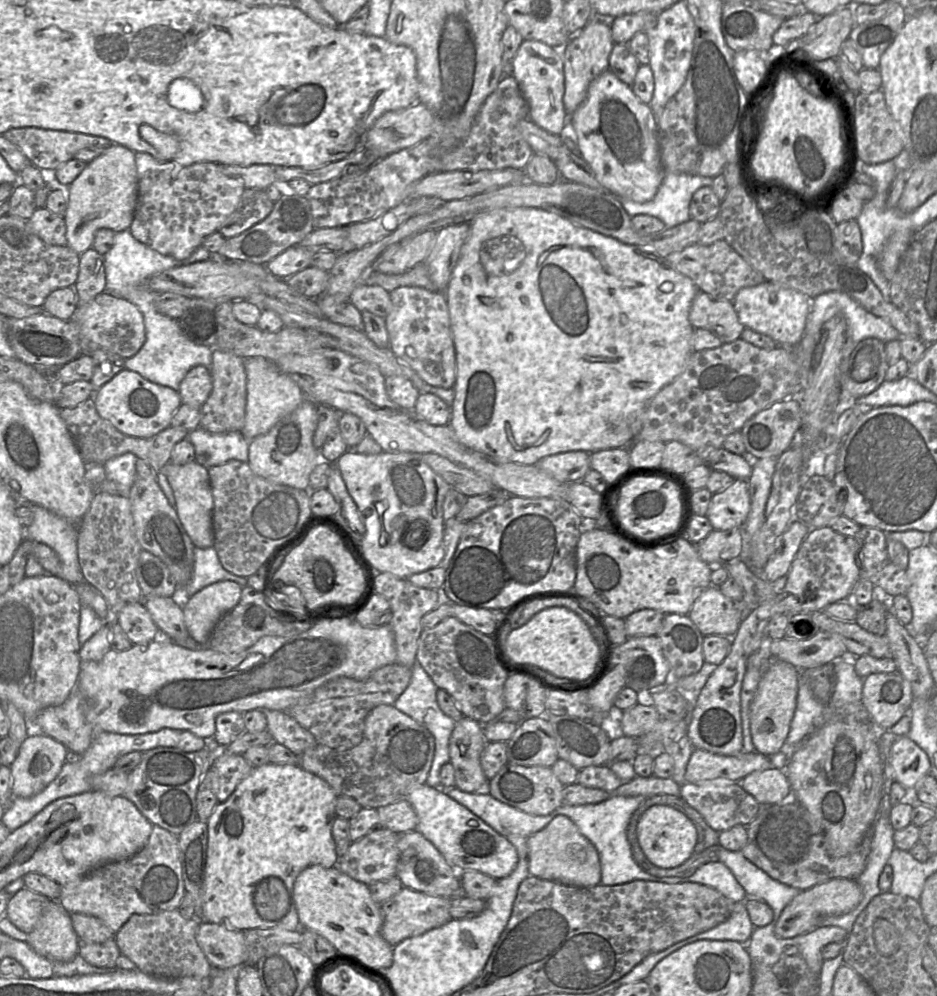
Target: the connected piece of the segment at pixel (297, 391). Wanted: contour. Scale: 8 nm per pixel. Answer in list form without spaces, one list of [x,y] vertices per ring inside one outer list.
[[[251,357],[244,361],[247,377],[247,400],[245,420],[242,429],[239,431],[246,439],[252,439],[267,433],[282,418],[293,412],[304,400],[304,395],[299,386],[286,374],[282,373],[275,363],[263,357]]]

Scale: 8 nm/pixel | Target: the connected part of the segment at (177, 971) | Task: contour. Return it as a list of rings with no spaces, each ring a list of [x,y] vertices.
[[[178,909],[152,915],[132,915],[115,934],[115,940],[121,955],[129,958],[136,965],[136,969],[150,976],[166,979],[183,977],[209,979],[215,968],[198,945],[196,935],[200,923],[196,919],[185,919]]]

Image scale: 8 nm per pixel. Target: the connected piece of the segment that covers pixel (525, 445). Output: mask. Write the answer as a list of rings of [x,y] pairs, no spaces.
[[[494,209],[478,214],[469,225],[468,238],[445,290],[456,351],[455,397],[448,424],[458,441],[498,461],[524,465],[535,465],[546,456],[563,452],[585,451],[590,454],[630,447],[642,427],[642,411],[665,385],[682,373],[692,353],[694,327],[689,322],[689,311],[698,292],[696,285],[688,276],[673,269],[666,258],[578,226],[543,209]]]

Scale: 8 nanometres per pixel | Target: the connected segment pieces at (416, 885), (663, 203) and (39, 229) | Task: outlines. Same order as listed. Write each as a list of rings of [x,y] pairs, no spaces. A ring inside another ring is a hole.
[[[417,830],[401,834],[398,841],[400,859],[396,876],[403,887],[434,897],[455,898],[462,894],[459,872],[452,867],[437,850]]]
[[[666,172],[655,197],[645,203],[619,198],[625,211],[634,217],[647,214],[659,218],[666,228],[688,221],[693,194],[701,187],[711,187],[713,178],[700,175]]]
[[[47,207],[37,208],[27,220],[32,231],[49,245],[66,245],[66,223],[63,216]]]

